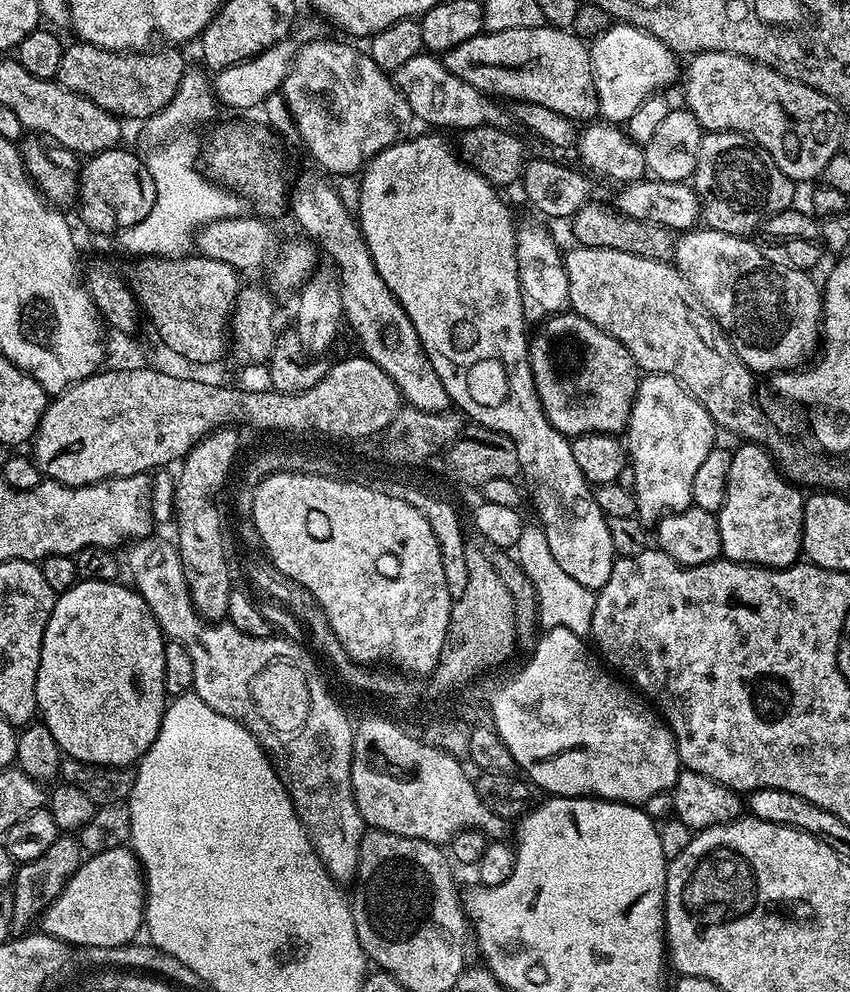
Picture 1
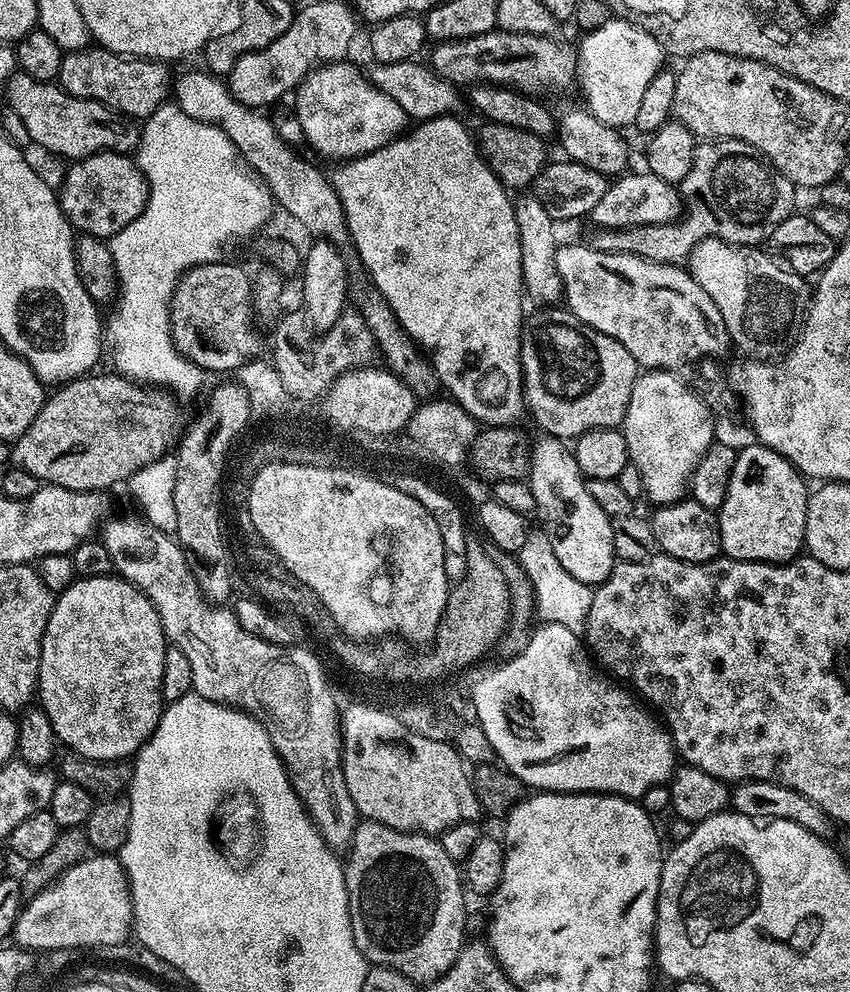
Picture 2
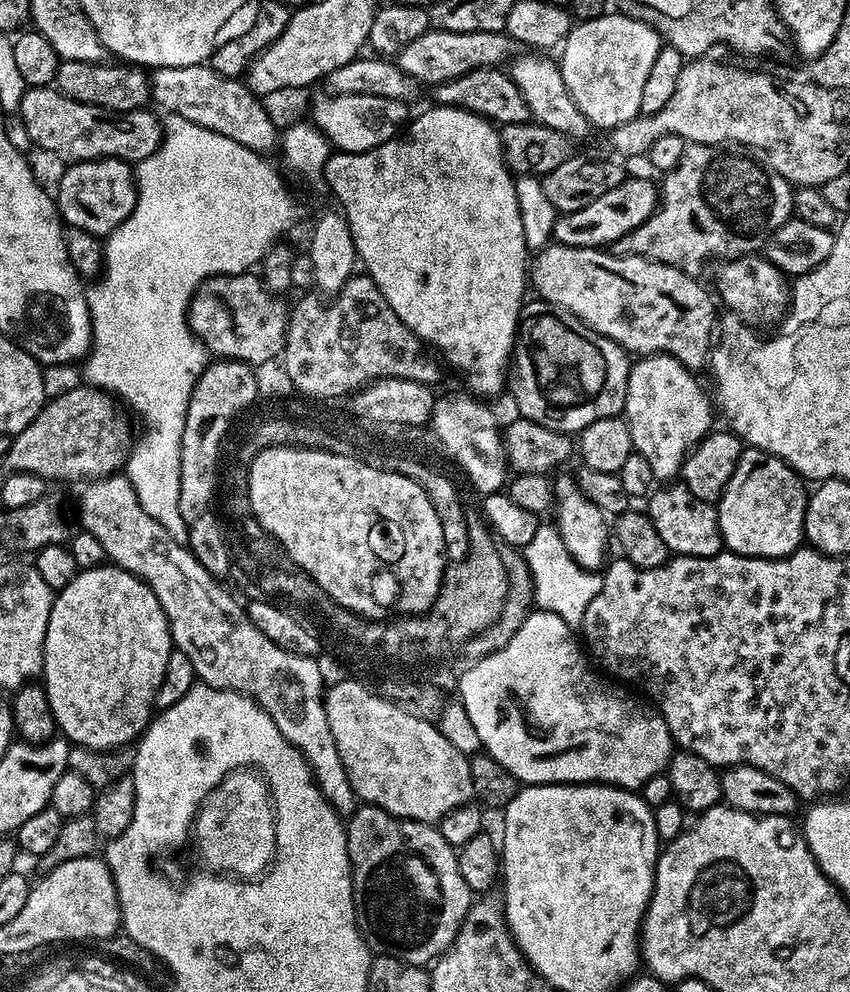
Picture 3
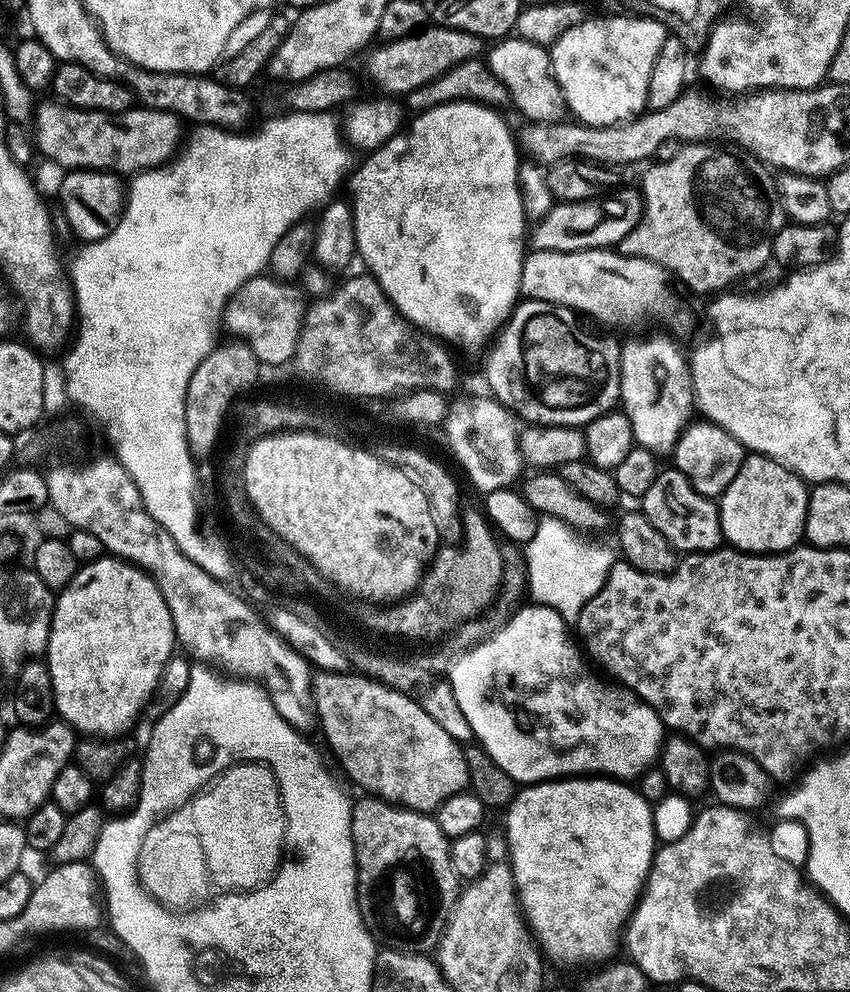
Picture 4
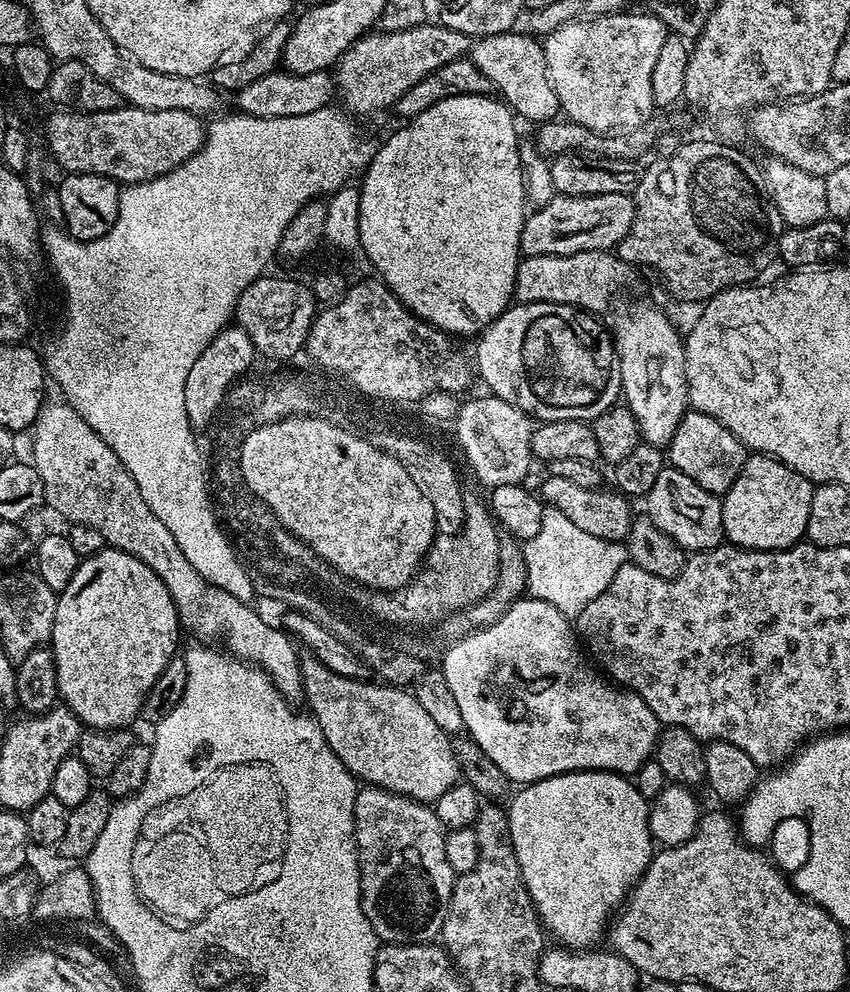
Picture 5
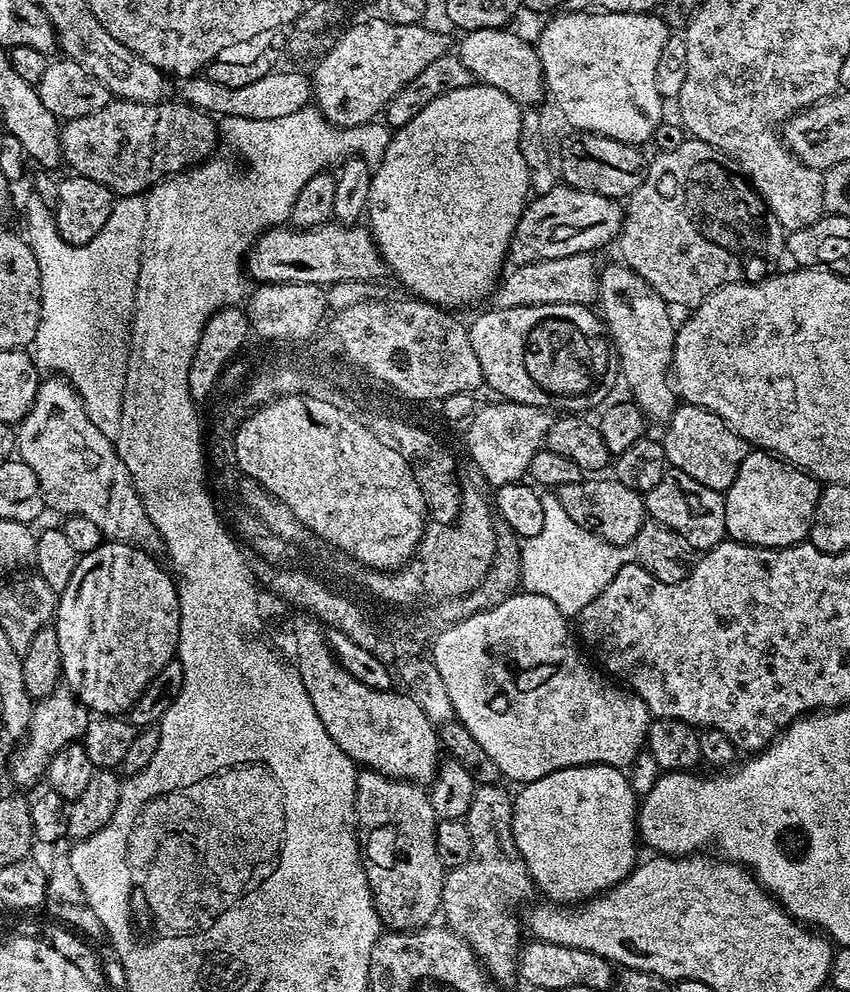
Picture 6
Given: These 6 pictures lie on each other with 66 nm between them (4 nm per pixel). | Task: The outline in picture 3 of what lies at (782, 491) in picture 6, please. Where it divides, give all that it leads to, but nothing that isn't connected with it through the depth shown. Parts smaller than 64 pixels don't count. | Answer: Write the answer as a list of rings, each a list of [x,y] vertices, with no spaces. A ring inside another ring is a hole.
[[[745,447],[743,451],[741,451],[740,457],[738,458],[738,466],[734,470],[734,474],[730,478],[726,490],[720,495],[716,510],[718,518],[720,519],[720,533],[724,539],[725,549],[730,552],[737,552],[739,556],[758,556],[761,560],[779,560],[780,557],[788,556],[791,552],[796,551],[797,548],[801,547],[802,541],[805,539],[804,515],[808,509],[809,493],[806,491],[806,488],[804,492],[804,487],[806,487],[805,481],[797,476],[796,471],[793,470],[785,460],[779,460],[777,456],[771,456],[769,452],[764,452],[760,448]]]

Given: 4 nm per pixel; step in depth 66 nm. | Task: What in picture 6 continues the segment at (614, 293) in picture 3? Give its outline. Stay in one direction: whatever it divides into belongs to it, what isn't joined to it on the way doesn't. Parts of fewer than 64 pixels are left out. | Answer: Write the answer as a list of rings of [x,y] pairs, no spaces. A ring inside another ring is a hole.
[[[574,254],[566,258],[550,258],[542,262],[519,264],[511,269],[513,272],[509,276],[507,273],[499,281],[494,293],[495,307],[525,308],[543,304],[591,305],[597,299],[598,283],[598,264],[592,259],[593,257],[588,254]]]

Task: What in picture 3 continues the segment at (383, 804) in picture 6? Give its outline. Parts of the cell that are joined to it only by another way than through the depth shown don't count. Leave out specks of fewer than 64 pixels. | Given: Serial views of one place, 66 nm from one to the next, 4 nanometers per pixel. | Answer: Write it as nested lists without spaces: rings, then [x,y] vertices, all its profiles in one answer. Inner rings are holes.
[[[361,803],[347,817],[346,831],[356,925],[369,949],[417,966],[428,966],[439,960],[454,942],[474,903],[474,893],[466,886],[462,874],[458,874],[457,849],[442,838],[439,827],[417,820],[403,820],[373,804]]]

